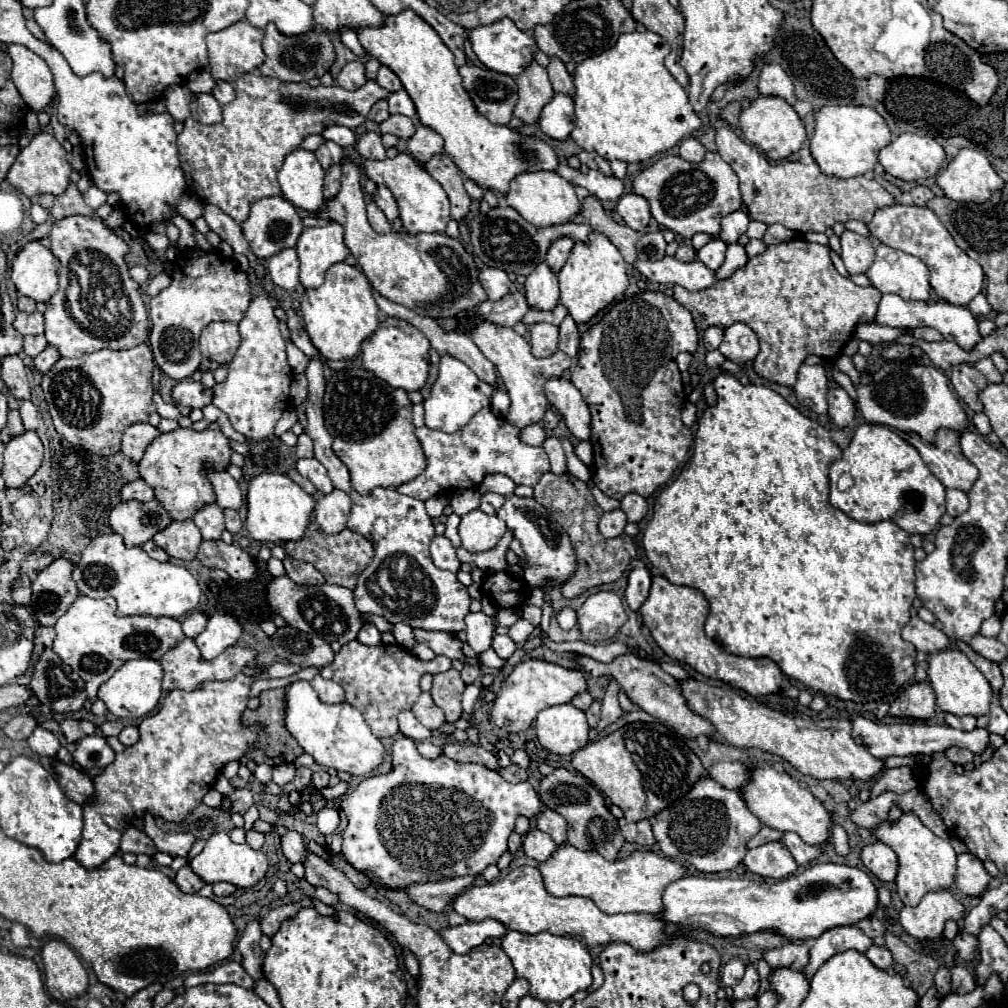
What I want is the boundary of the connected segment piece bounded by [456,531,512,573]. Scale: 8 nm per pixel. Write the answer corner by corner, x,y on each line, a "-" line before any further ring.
506,531
504,537
500,539
500,543
494,549
490,549
490,551
468,553
466,549
460,547
456,553
458,553
458,559
462,563
470,563
470,565
482,569
484,573
498,573
498,571
506,569
506,557
504,555
506,555
506,549
508,549
510,541
512,541
512,533

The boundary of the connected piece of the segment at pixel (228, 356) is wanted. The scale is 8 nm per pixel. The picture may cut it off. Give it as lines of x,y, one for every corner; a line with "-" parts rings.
218,321
204,327
200,335
202,357
216,361
218,365
228,365
240,347
240,333
234,323

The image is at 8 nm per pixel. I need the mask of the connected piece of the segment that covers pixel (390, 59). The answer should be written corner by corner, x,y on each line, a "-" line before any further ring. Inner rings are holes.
404,9
398,15
384,15
384,23
378,27
358,27
356,35
370,55
400,77
416,105
420,123
442,135
446,155
452,157
468,179
482,187
506,193
510,181
518,173
554,171
558,167
556,153
542,139
526,137
510,131
510,127
494,125
484,115
476,113
472,99
462,87
454,55
442,43
438,33
412,9

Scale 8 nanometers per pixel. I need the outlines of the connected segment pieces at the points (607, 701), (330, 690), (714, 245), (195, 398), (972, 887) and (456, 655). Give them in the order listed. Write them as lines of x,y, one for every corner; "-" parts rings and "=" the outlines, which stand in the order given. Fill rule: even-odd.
610,679
610,685
606,689
606,695
604,695
604,701
602,701
602,715
600,715
600,723
596,729
590,731
590,739
594,741
602,729
606,729
610,723
618,721
620,715
622,715
622,709
620,709
620,703
618,703
618,683
614,679
=
316,675
310,683
316,689
320,701
324,701
324,703
342,703
344,701
344,689
338,683
326,681
326,679
322,679
322,675
=
712,239
708,245
704,245
698,251
698,259
704,265
708,265
710,269
718,269
724,263
724,253
726,253
726,243
718,241
718,239
=
182,381
172,389
172,399
184,407
206,407
212,403
214,391
196,381
=
970,851
958,855
954,885
964,895
970,895
970,897
982,895
982,891
988,887
990,879
992,877
986,873
986,869
984,869
984,865
982,865
982,861
978,857
974,857
=
414,629
414,635
416,635
416,641
418,643
426,643
430,645
430,649
436,653
436,655
446,655
450,659
458,659
466,665
474,665
474,667
482,667
482,661
476,659
476,657
466,657
462,653
462,647
464,643
456,637
456,635
450,635
446,631
424,631
424,629

